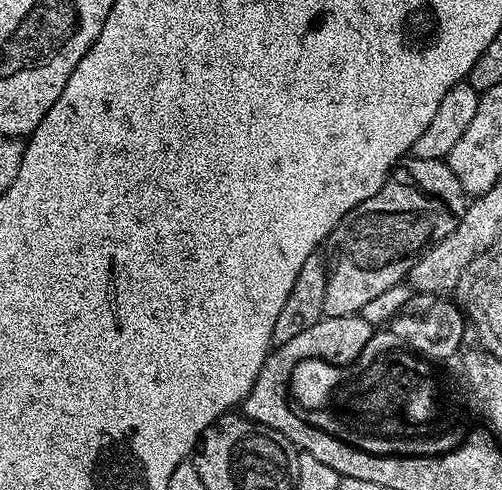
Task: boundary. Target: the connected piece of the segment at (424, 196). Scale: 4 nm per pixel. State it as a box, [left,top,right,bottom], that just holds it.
[324,158,465,317]

